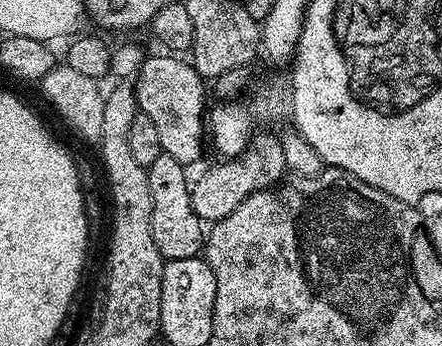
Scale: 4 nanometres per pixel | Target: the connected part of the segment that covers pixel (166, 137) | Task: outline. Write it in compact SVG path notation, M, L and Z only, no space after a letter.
M174 53L146 57L136 74L134 92L141 114L152 117L165 154L176 157L183 165L191 165L202 155L202 138L208 135L207 80L194 68L193 62Z

